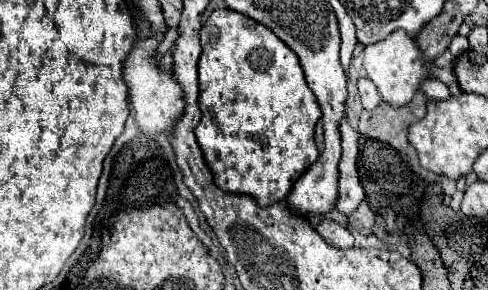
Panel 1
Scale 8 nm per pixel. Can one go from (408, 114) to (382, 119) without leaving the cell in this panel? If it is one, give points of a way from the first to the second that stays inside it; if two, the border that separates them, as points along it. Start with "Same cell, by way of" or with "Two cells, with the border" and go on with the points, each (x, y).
Same cell, by way of (395, 115)

